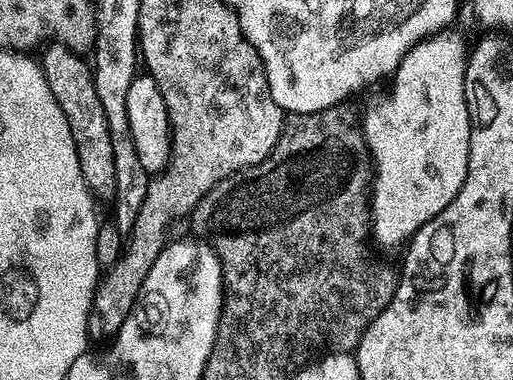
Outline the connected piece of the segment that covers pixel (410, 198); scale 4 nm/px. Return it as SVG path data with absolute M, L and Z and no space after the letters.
M447 27L416 43L404 55L397 71L389 78L390 90L386 97L370 105L360 117L362 136L370 150L372 184L368 189L368 210L372 241L384 248L405 246L424 223L428 223L452 199L468 175L470 150L470 108L466 102L466 59L468 41L457 33L457 28Z

